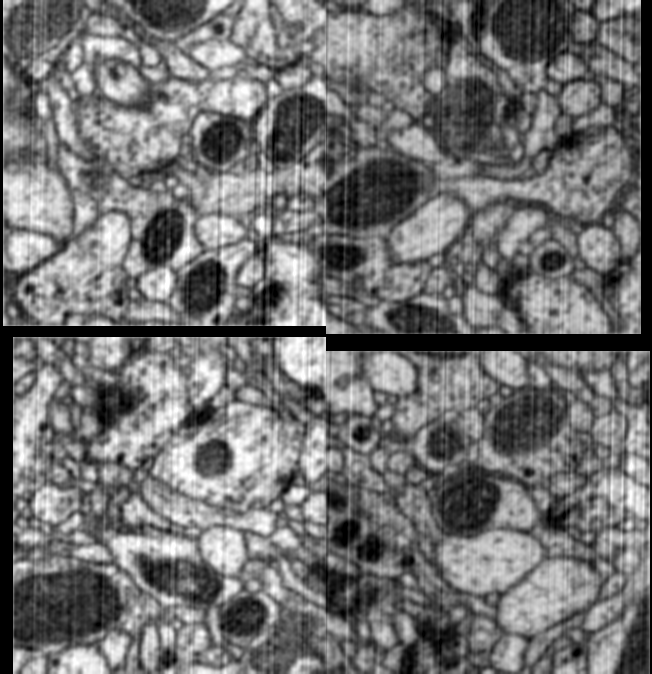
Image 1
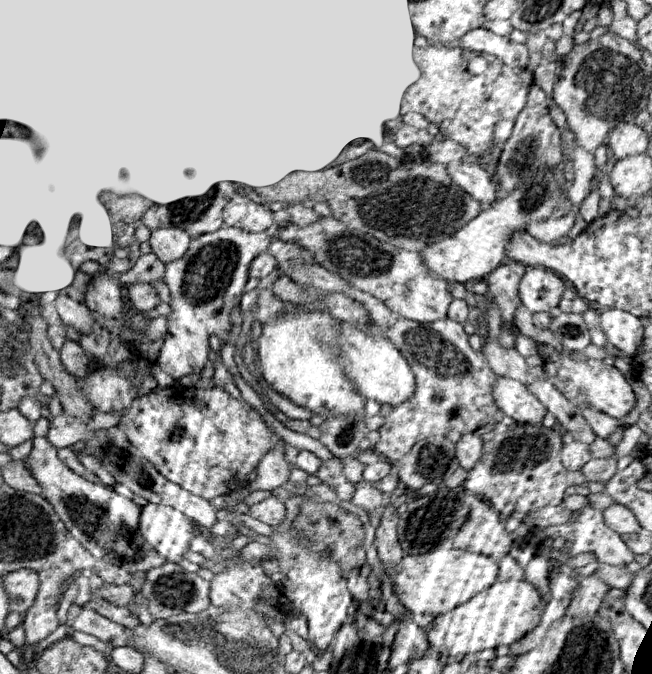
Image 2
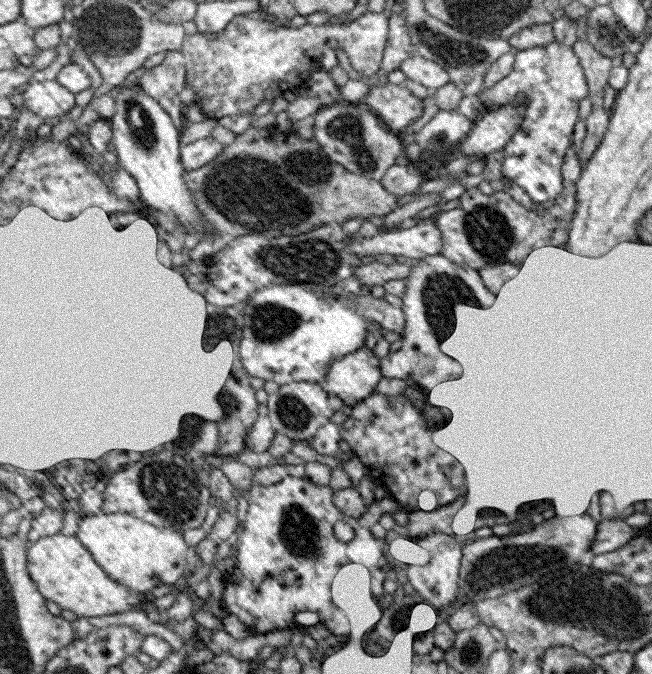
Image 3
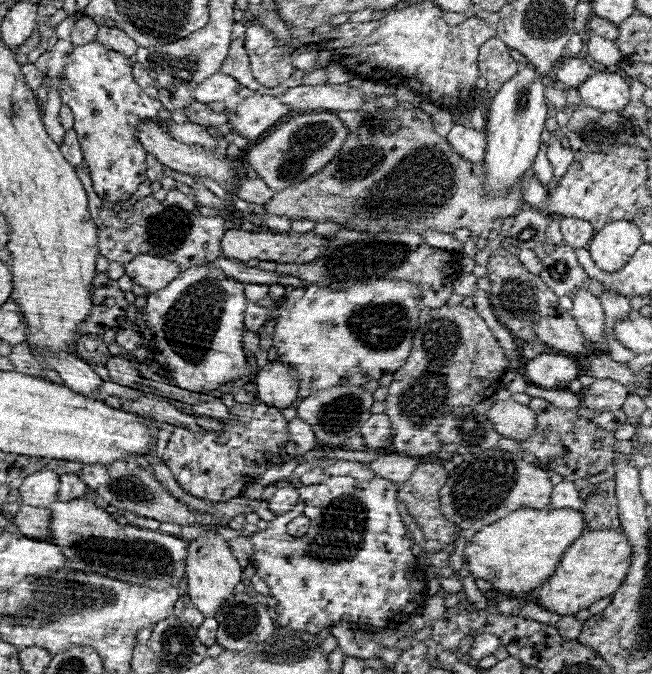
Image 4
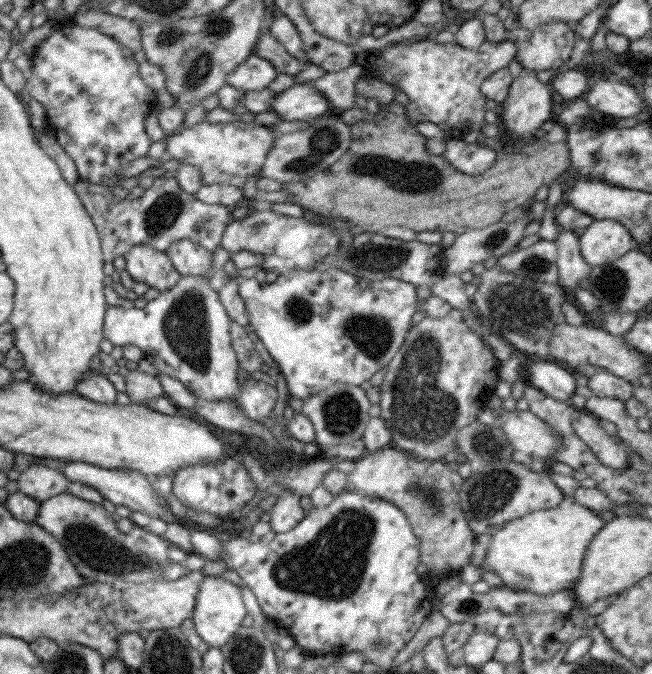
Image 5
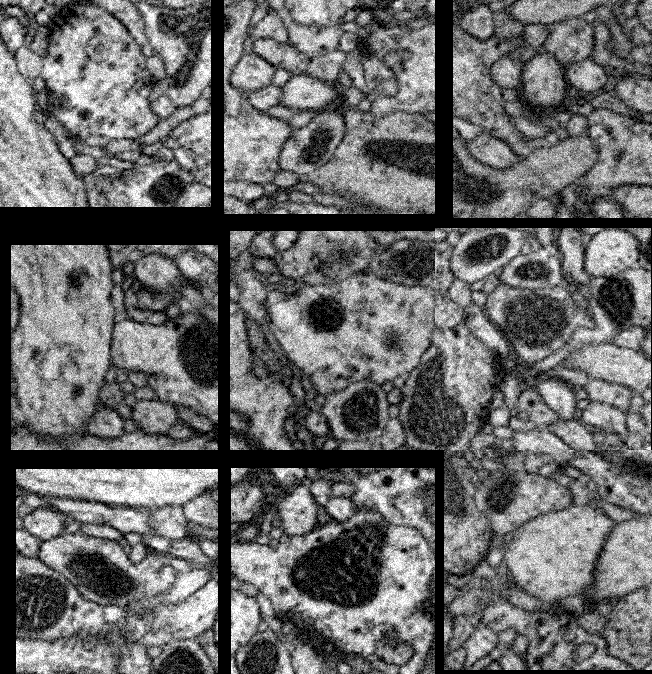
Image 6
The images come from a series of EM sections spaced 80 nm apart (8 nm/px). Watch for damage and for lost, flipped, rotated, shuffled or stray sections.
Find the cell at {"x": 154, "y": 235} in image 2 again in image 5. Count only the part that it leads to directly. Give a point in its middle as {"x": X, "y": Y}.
{"x": 147, "y": 266}

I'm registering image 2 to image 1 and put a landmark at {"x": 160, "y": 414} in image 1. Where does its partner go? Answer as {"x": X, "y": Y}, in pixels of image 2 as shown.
{"x": 134, "y": 371}

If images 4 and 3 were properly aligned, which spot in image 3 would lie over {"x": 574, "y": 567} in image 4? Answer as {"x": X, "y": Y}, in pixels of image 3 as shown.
{"x": 76, "y": 570}

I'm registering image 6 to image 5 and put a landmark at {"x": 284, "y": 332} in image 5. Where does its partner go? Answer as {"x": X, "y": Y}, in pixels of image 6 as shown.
{"x": 311, "y": 336}

